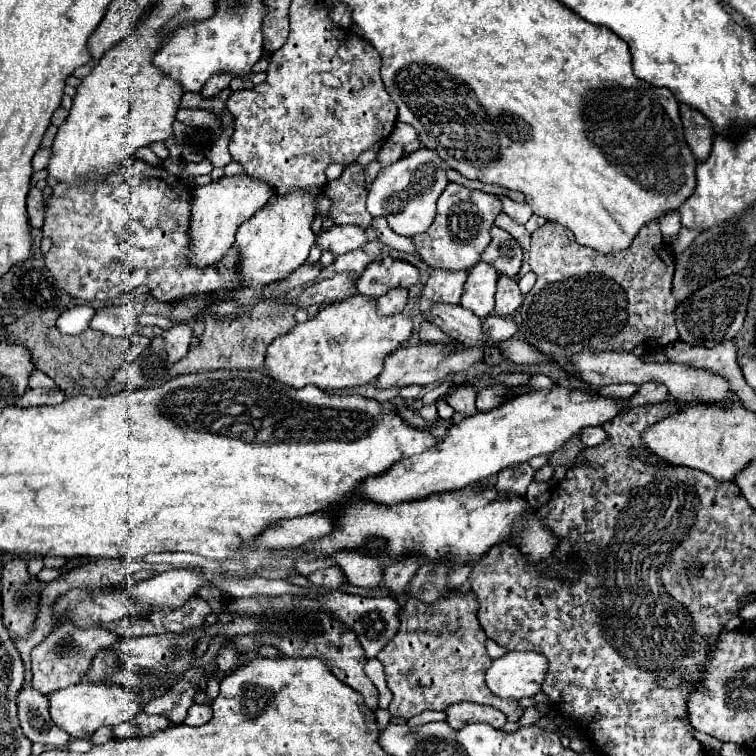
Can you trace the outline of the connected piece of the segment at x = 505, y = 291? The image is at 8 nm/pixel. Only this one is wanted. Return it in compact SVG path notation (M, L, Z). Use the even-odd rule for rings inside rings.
M500 275L494 313L500 317L514 317L514 313L520 309L520 305L522 305L522 293L520 293L516 281Z

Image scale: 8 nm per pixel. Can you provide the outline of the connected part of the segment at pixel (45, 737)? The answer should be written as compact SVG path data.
M24 685L18 697L18 717L24 735L32 743L42 743L46 747L64 747L68 745L70 737L62 729L56 729L52 725L48 703L44 701L44 695L34 691L32 685Z

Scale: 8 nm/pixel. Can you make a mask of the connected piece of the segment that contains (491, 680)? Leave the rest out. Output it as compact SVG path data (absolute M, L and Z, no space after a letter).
M510 651L492 661L486 669L486 683L496 697L534 697L540 691L546 667L548 665L540 653Z

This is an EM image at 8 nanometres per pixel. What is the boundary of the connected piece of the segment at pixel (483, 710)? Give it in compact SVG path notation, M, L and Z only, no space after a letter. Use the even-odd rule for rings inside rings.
M456 703L446 709L448 725L452 729L462 729L466 723L488 723L496 729L502 729L506 725L506 715L494 707L476 705L476 703Z

